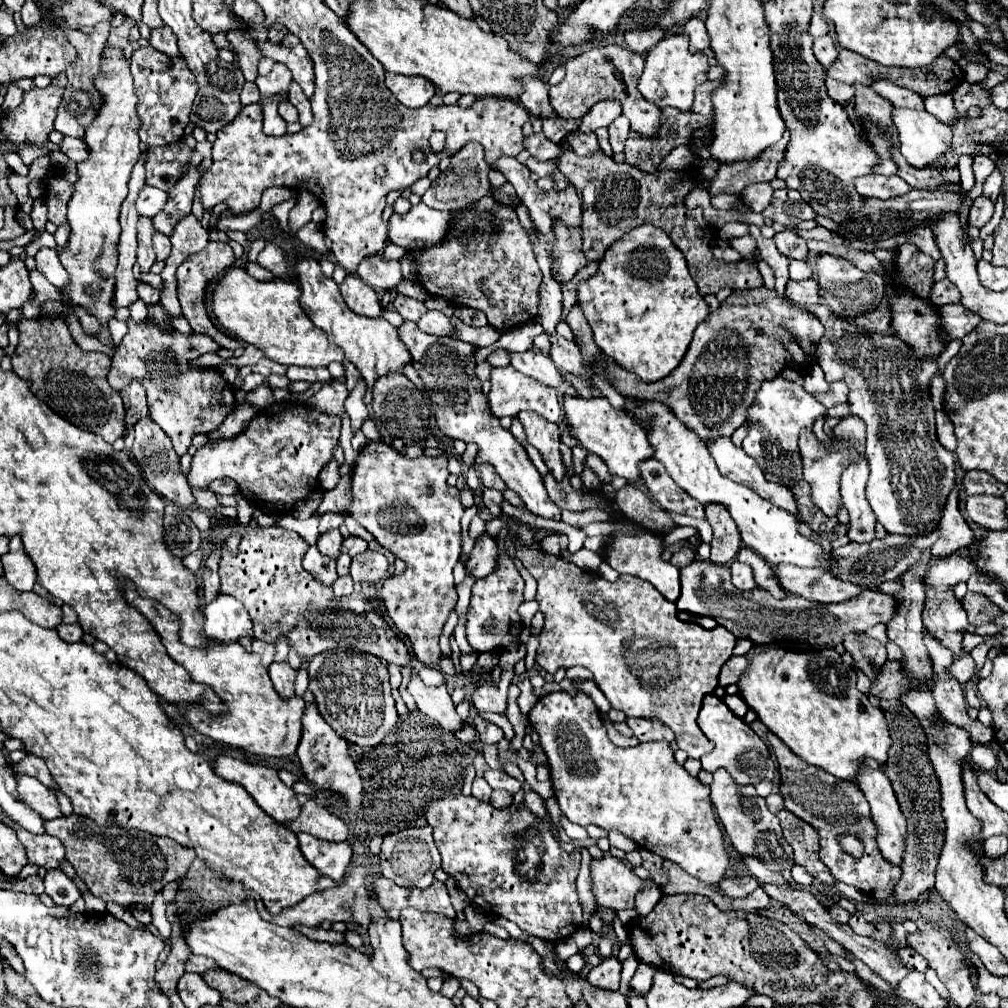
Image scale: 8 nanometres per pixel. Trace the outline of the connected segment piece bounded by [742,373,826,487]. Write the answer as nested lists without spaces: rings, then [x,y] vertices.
[[[778,373],[772,381],[762,383],[760,391],[746,413],[748,435],[742,441],[742,449],[756,459],[758,467],[762,469],[764,477],[792,487],[796,481],[802,479],[802,459],[798,451],[798,433],[800,429],[812,425],[820,415],[826,413],[826,407],[814,399],[814,395],[806,393],[804,387],[786,381],[782,373]]]

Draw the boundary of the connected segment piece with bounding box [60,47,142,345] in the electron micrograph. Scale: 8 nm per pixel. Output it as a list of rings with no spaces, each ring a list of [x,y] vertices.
[[[102,49],[100,73],[94,77],[94,87],[102,93],[102,109],[98,109],[94,123],[86,127],[86,135],[82,137],[88,149],[88,159],[78,163],[78,181],[72,185],[74,193],[68,203],[70,237],[60,251],[60,263],[68,271],[70,281],[66,287],[60,287],[60,293],[64,303],[84,307],[104,325],[104,331],[96,333],[96,339],[108,345],[112,341],[108,321],[114,319],[116,313],[116,309],[110,307],[110,299],[114,299],[114,267],[118,261],[118,215],[120,205],[128,195],[132,167],[138,163],[142,151],[138,139],[140,119],[136,113],[138,97],[134,93],[130,59],[124,57],[122,49]]]

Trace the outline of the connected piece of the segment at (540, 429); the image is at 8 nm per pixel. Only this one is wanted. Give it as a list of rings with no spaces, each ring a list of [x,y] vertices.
[[[522,411],[522,413],[518,413],[518,419],[524,425],[528,443],[534,445],[542,453],[544,463],[554,473],[554,477],[560,481],[564,477],[564,473],[566,473],[566,467],[564,467],[562,455],[558,451],[558,445],[560,445],[558,425],[550,423],[548,419],[542,419],[534,411]]]

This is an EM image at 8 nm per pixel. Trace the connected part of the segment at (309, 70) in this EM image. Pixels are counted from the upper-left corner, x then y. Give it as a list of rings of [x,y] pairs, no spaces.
[[[266,39],[266,41],[260,41],[258,47],[262,49],[264,57],[270,57],[278,63],[284,63],[292,71],[294,81],[304,89],[304,95],[308,99],[312,97],[312,93],[314,93],[314,65],[312,65],[312,59],[308,57],[308,53],[302,45],[288,49],[284,45],[274,45]]]

